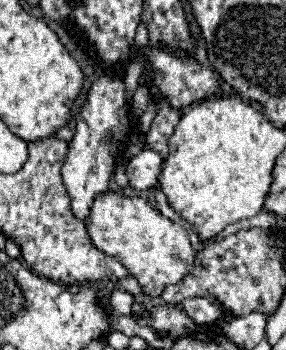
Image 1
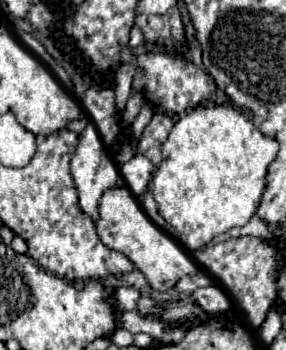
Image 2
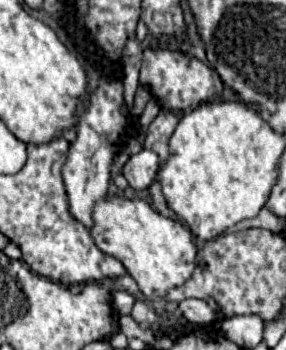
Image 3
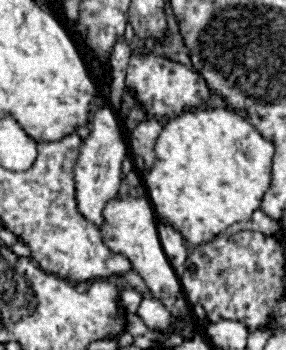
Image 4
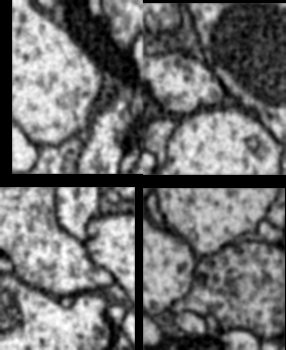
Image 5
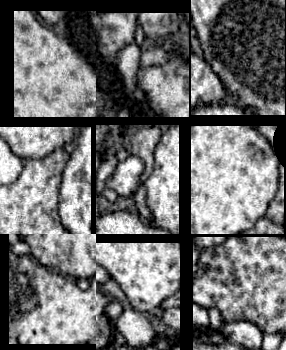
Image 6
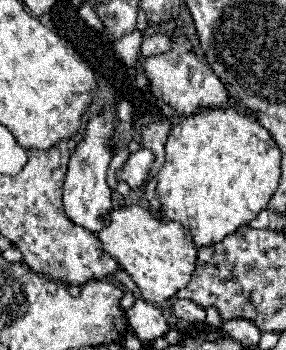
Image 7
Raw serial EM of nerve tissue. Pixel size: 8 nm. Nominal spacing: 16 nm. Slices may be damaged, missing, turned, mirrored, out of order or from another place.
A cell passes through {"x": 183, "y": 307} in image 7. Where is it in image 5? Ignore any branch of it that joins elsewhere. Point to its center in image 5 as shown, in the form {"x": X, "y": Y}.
{"x": 192, "y": 325}

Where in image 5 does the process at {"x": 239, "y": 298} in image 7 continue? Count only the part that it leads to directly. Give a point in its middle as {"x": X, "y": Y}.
{"x": 252, "y": 287}

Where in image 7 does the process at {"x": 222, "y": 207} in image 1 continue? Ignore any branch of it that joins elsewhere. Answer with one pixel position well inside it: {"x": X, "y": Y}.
{"x": 221, "y": 169}

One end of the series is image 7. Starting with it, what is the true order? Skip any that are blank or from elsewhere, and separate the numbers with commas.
7, 6, 5, 4, 3, 2, 1

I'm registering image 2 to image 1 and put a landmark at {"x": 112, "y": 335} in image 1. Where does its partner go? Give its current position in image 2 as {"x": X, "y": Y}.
{"x": 115, "y": 332}

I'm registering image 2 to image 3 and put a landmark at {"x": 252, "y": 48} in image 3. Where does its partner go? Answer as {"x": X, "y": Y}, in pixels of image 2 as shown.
{"x": 245, "y": 54}

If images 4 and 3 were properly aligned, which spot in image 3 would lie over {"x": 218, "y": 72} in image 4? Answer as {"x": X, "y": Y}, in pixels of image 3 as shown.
{"x": 230, "y": 68}

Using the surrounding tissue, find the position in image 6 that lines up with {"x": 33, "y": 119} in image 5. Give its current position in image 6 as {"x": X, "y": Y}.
{"x": 17, "y": 131}

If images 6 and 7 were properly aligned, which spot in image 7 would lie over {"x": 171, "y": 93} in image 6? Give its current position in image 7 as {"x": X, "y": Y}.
{"x": 173, "y": 81}

